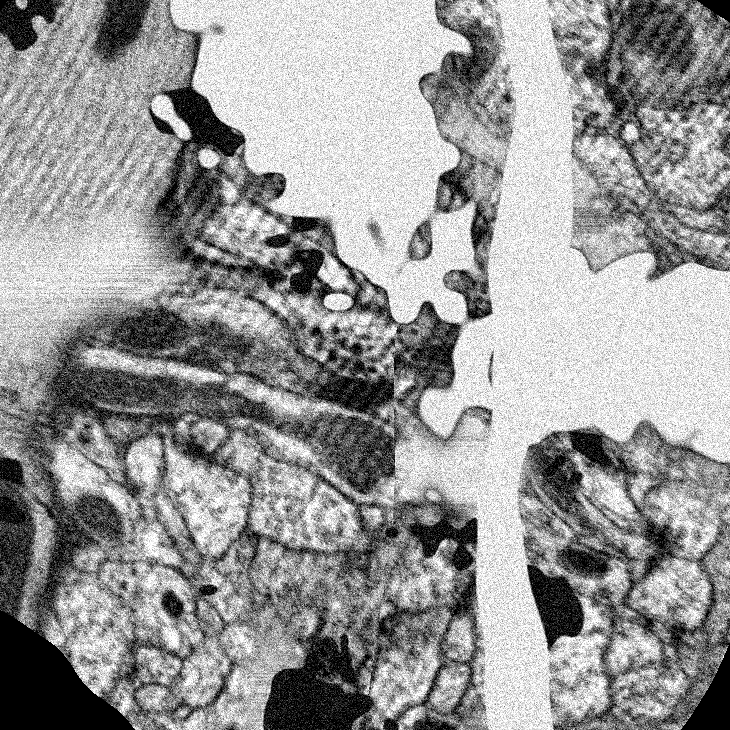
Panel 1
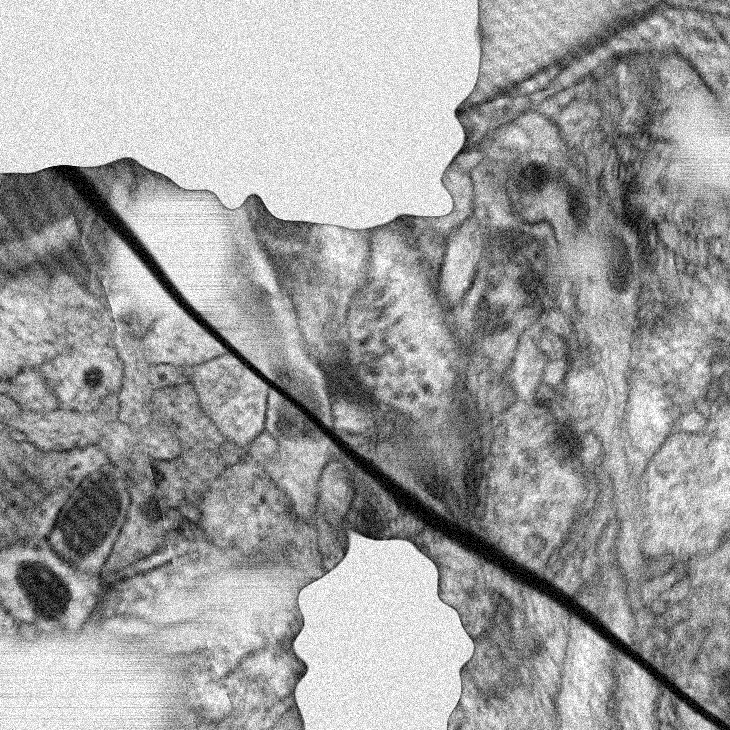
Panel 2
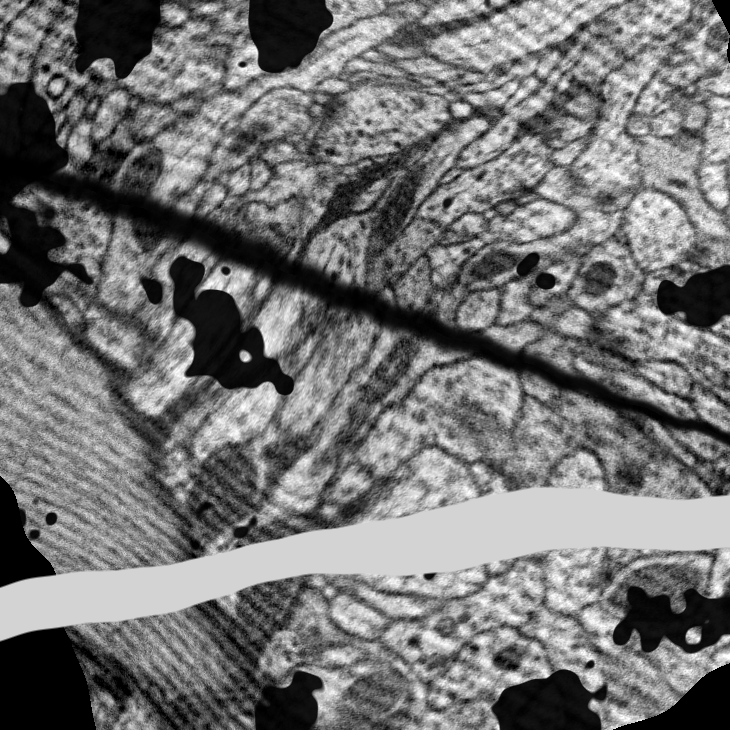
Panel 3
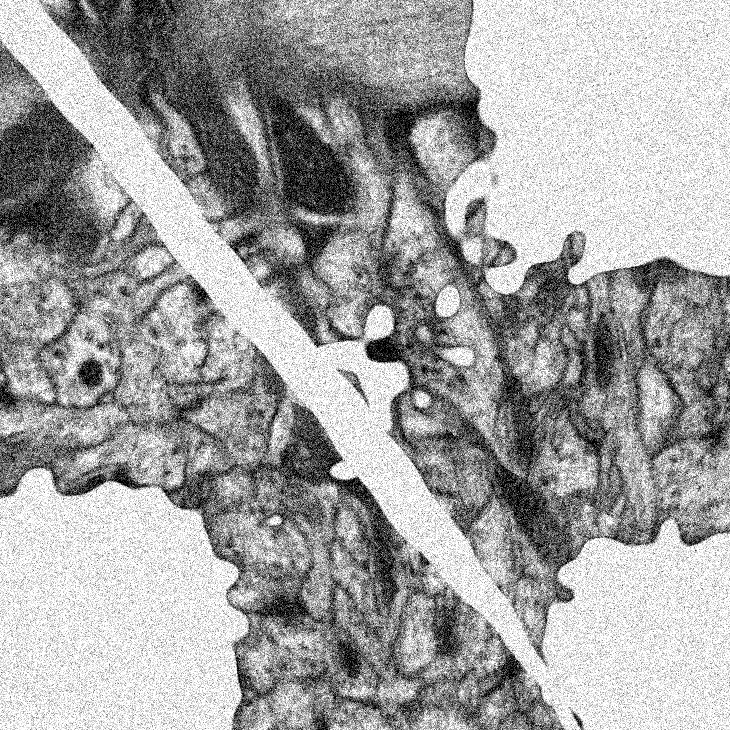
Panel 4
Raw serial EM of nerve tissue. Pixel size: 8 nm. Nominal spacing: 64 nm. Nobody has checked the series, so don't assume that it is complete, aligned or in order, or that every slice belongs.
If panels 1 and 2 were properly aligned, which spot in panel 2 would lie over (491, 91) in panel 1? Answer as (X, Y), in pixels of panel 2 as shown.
(647, 349)

